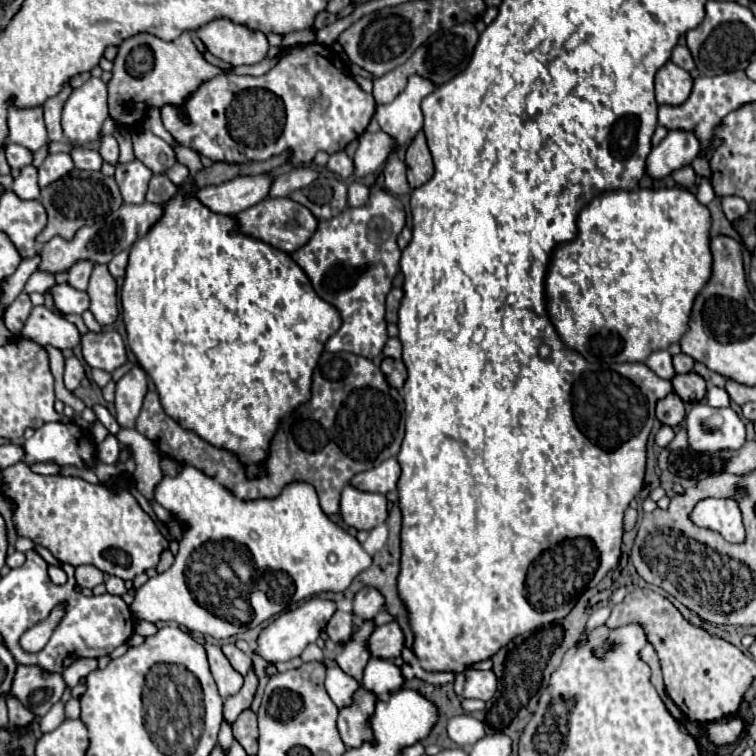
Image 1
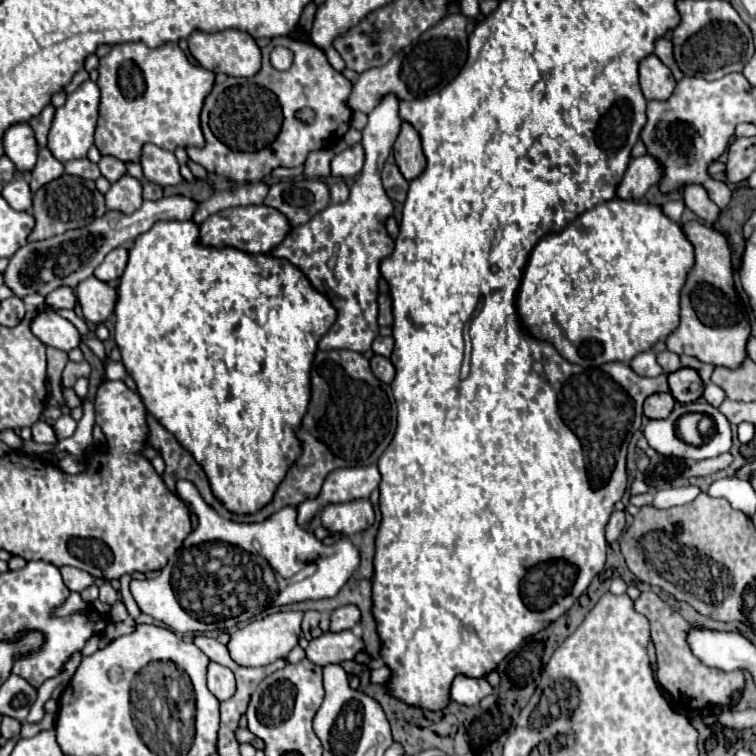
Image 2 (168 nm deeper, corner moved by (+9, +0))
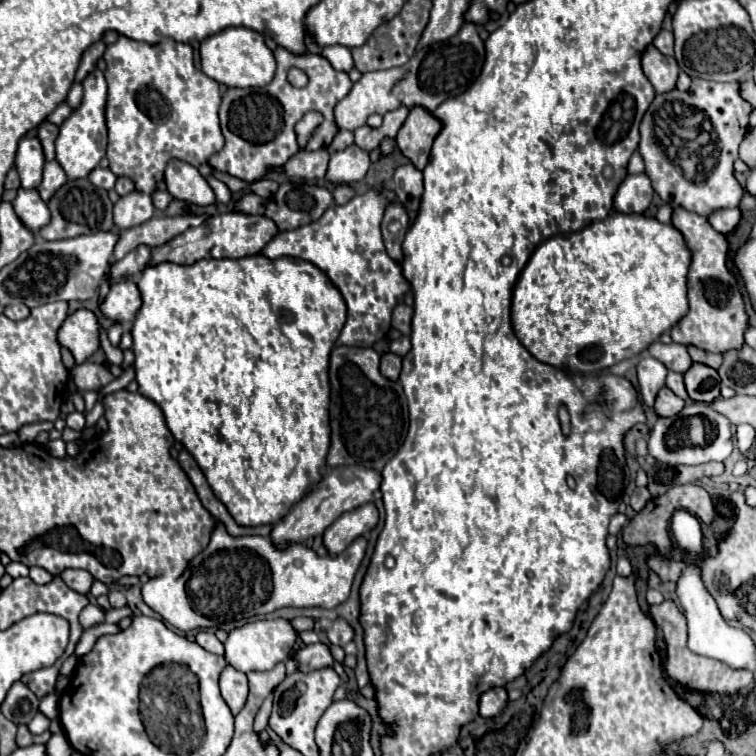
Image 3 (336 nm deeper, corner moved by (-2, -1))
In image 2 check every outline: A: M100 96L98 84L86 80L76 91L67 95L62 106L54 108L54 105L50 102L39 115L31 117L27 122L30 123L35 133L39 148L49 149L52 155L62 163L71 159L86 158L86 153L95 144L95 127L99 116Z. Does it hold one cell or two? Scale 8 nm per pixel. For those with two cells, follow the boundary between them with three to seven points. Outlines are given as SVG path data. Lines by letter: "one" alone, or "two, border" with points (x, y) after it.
A: two, border (55, 108), (46, 138), (47, 147)

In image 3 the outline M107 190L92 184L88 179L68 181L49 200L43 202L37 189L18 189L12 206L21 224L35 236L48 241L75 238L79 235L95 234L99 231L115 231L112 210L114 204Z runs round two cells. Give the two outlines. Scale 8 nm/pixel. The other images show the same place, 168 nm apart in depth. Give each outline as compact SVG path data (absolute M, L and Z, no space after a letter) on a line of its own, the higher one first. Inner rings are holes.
M85 178L68 181L47 203L51 221L41 228L38 236L48 241L56 241L75 238L79 235L95 234L99 231L115 231L112 214L114 204L109 200L107 192Z
M18 189L15 200L12 202L17 218L21 224L38 236L39 231L51 221L50 210L47 203L43 202L37 189Z

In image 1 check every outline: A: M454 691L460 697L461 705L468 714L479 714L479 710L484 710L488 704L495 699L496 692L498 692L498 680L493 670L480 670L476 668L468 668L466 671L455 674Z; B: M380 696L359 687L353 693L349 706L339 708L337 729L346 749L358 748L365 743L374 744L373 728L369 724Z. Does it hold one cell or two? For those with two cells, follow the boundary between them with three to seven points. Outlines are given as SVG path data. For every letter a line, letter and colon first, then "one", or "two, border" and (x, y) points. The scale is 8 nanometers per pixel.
A: two, border (461, 699), (479, 698), (488, 703)
B: one

